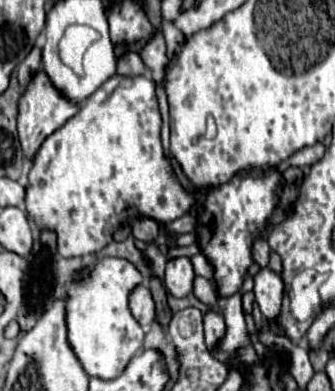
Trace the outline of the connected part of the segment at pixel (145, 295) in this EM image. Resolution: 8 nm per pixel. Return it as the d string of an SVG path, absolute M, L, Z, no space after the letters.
M141 284L137 286L131 296L129 296L129 308L135 316L135 320L141 324L141 326L147 326L147 324L153 324L155 322L155 302L153 302L153 296L151 296L151 290Z

